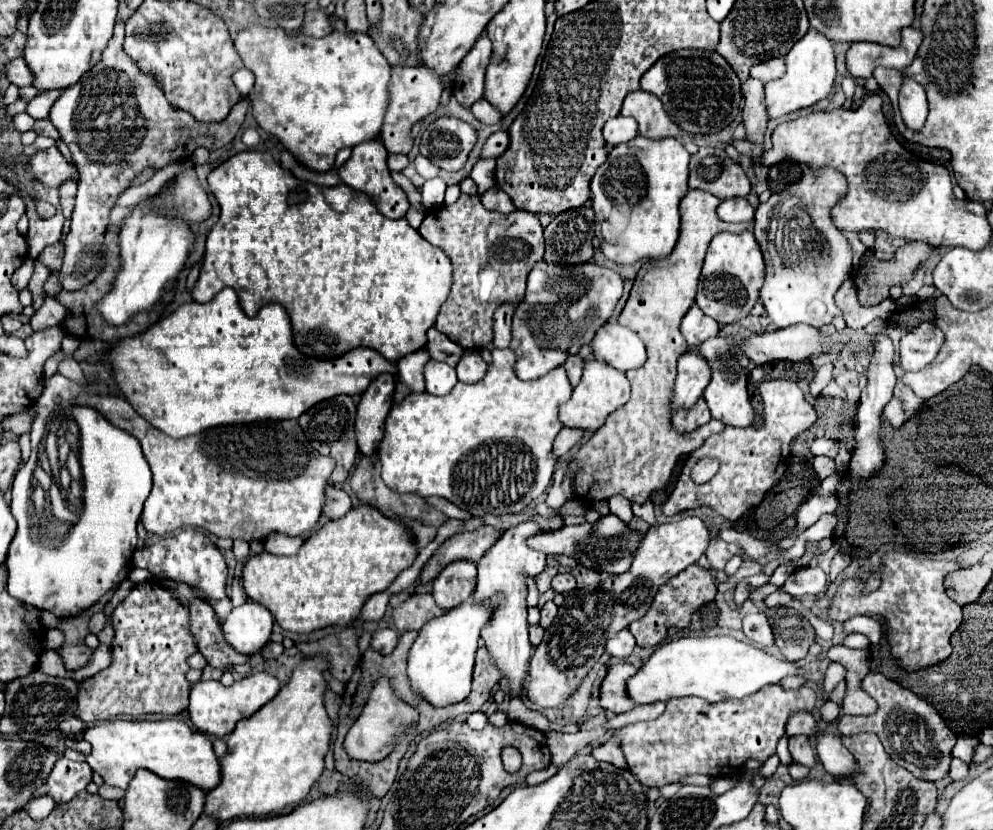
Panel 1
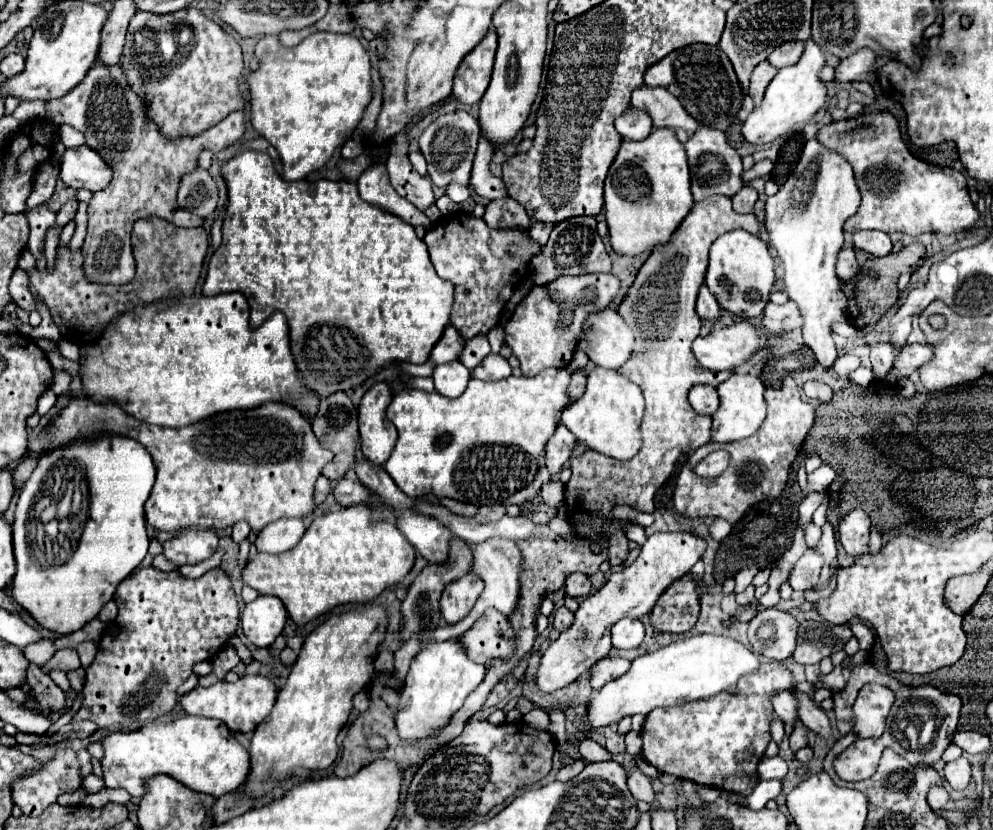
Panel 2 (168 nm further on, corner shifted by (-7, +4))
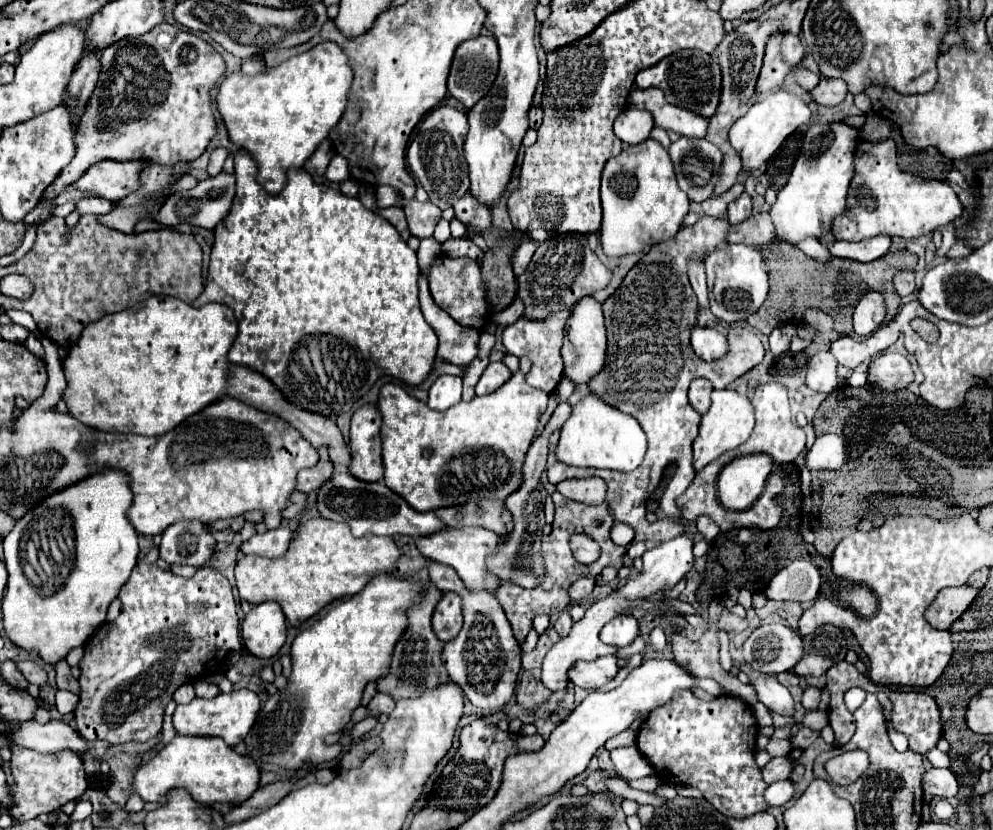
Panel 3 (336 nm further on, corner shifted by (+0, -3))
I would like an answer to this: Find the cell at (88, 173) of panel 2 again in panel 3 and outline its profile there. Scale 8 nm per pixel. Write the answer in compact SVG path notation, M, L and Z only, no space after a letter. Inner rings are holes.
M101 161L89 167L89 171L77 179L75 187L81 191L93 191L115 203L141 187L139 175L143 169L145 161Z

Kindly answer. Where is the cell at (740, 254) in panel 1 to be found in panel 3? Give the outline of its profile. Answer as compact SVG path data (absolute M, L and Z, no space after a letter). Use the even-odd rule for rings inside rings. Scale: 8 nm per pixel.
M727 243L721 249L715 249L713 253L707 255L705 267L707 267L707 285L709 285L709 307L717 319L723 319L727 323L745 321L767 299L767 291L769 291L767 265L755 247Z

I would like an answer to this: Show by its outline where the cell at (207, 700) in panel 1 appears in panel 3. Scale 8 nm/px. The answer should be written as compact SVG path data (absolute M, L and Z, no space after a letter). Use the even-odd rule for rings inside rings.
M239 689L231 693L221 693L213 699L199 699L195 697L187 705L177 705L173 713L173 727L177 735L193 735L193 737L221 737L229 747L235 747L241 743L249 729L255 723L255 717L259 713L259 697L249 689Z

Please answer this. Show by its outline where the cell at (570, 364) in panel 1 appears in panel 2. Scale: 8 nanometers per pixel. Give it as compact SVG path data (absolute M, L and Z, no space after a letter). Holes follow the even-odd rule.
M578 368L574 374L572 374L572 380L570 380L570 396L572 396L572 402L578 400L582 394L584 394L584 388L586 388L586 372L582 368Z

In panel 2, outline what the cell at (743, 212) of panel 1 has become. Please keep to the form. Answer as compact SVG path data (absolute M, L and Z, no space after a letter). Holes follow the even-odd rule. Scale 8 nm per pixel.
M744 186L736 196L732 196L732 204L734 204L734 210L736 212L752 212L754 210L754 204L758 200L758 192L750 186Z

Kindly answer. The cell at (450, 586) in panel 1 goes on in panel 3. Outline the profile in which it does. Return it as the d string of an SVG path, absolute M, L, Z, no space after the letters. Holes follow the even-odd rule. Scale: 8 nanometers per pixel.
M445 593L433 613L433 631L441 641L451 641L463 627L461 597L455 593Z

